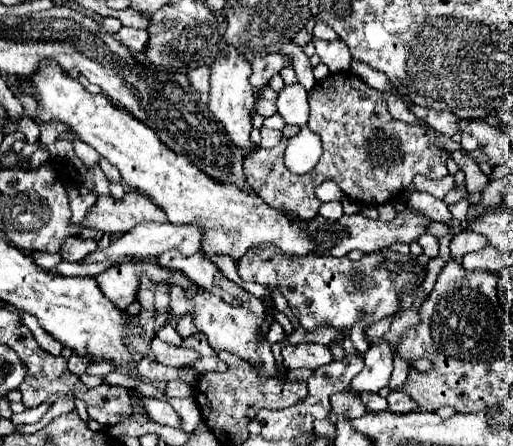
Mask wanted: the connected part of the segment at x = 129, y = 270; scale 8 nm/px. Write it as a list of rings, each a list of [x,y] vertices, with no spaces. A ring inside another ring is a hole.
[[[121,262],[117,266],[111,266],[103,274],[97,274],[95,280],[99,290],[103,290],[103,294],[119,310],[125,310],[135,300],[141,272],[145,272],[151,280],[169,282],[169,272],[149,262]]]

